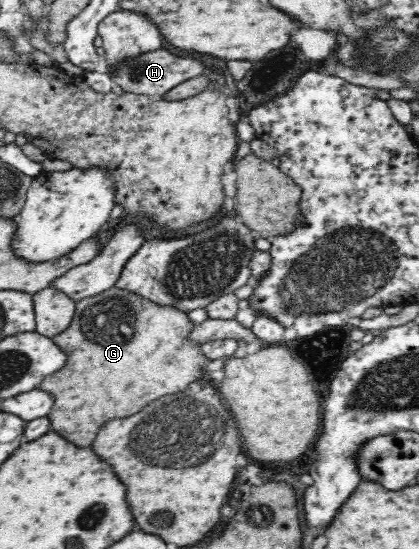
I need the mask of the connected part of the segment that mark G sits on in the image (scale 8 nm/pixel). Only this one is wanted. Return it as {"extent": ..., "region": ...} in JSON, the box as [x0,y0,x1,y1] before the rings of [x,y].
{"extent":[38,286,208,446],"region":[[[116,286],[78,300],[71,324],[52,338],[66,354],[65,366],[50,374],[38,387],[54,396],[55,404],[48,414],[53,430],[77,446],[91,446],[97,430],[107,420],[137,414],[158,398],[185,392],[191,382],[201,382],[206,370],[203,364],[208,358],[203,354],[203,344],[190,339],[196,326],[187,312],[174,306],[161,306],[141,294]]]}

